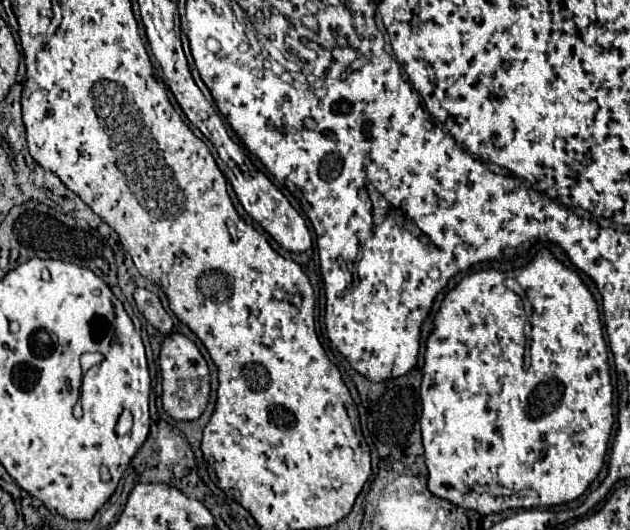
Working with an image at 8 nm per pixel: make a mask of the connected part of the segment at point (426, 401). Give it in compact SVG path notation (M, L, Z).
M548 250L538 252L538 256L526 266L526 290L528 300L532 302L532 346L530 346L530 368L526 368L524 362L524 304L518 294L507 289L504 282L506 274L498 270L482 270L474 272L460 280L460 284L446 294L440 312L434 320L434 332L426 340L426 364L424 364L424 378L420 386L420 398L422 398L422 440L424 440L424 458L428 466L428 490L444 498L456 506L476 510L480 514L492 514L492 512L504 512L512 508L550 508L564 502L572 502L578 496L586 492L590 482L598 476L604 456L608 450L608 438L612 430L612 384L610 384L610 372L608 372L608 352L602 336L602 322L598 316L598 306L586 284L580 280L580 276L562 266Z

